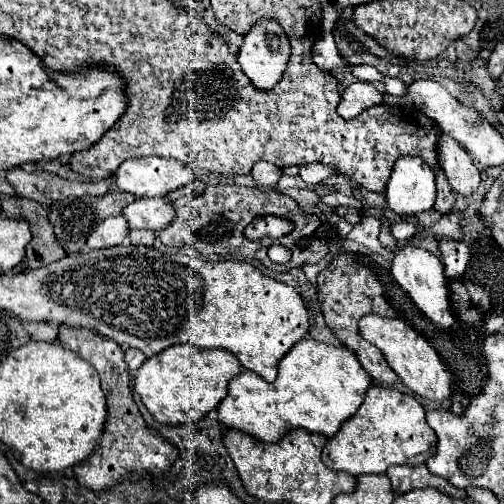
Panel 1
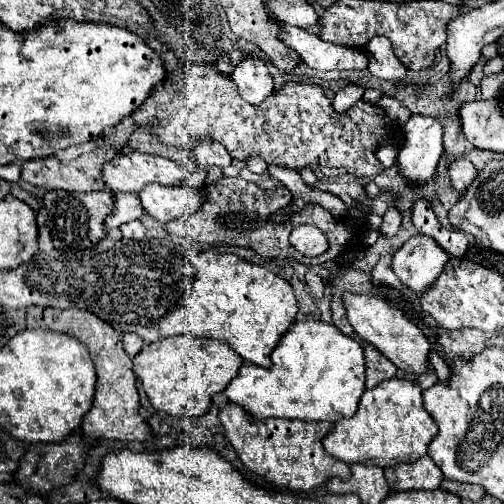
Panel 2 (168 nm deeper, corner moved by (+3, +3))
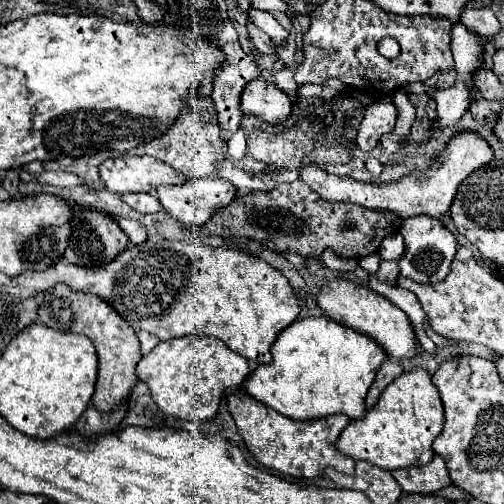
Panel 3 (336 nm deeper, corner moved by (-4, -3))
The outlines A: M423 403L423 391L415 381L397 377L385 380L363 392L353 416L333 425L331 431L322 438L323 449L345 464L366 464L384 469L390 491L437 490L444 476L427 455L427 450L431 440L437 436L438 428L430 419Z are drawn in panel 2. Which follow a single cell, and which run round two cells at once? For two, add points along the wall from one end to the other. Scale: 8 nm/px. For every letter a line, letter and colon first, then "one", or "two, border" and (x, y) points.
A: two, border (426, 455), (411, 462), (402, 462), (383, 468)

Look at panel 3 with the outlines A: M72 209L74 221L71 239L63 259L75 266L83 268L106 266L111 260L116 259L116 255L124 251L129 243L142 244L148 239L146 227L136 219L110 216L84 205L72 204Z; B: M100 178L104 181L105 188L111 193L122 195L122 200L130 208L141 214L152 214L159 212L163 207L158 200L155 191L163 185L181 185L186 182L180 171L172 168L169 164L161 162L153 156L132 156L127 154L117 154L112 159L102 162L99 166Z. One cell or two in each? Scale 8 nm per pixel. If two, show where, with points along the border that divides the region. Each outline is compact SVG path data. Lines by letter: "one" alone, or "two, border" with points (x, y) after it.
A: two, border (110, 217), (125, 233), (129, 242)
B: two, border (154, 193), (135, 191), (126, 192), (122, 195)

